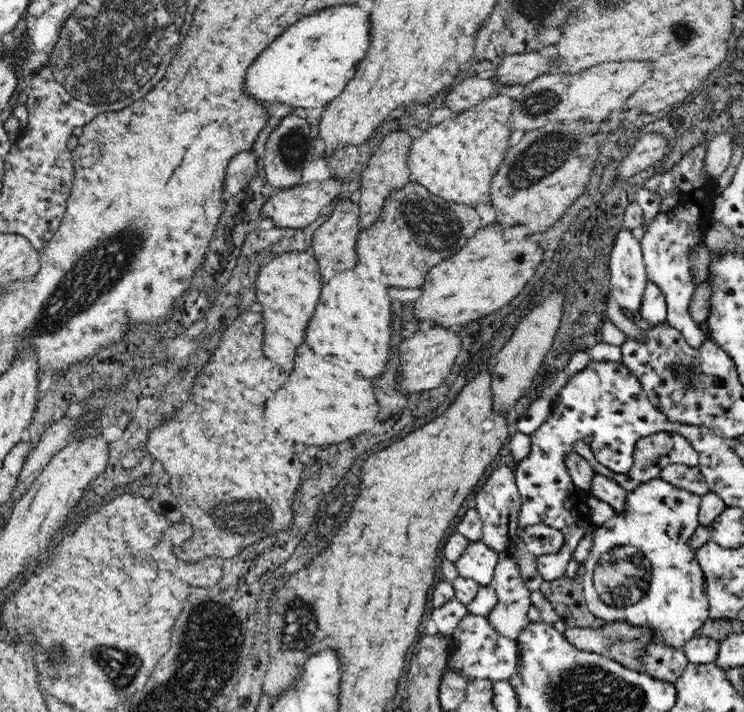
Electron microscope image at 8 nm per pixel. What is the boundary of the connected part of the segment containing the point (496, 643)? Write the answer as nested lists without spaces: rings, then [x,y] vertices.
[[[470,613],[464,616],[458,627],[450,634],[447,652],[446,669],[458,670],[468,682],[475,681],[477,678],[490,679],[494,683],[505,681],[520,666],[520,649],[516,641],[506,638],[492,628],[487,617]]]

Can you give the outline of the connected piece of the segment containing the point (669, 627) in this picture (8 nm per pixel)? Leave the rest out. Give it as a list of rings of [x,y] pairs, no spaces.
[[[654,478],[651,481],[644,482],[644,484],[640,484],[640,486],[636,486],[632,492],[626,492],[624,512],[622,514],[615,514],[612,518],[608,519],[608,522],[596,528],[593,532],[593,543],[590,554],[584,562],[585,571],[583,572],[581,583],[588,610],[592,612],[594,617],[601,618],[604,622],[625,622],[626,624],[643,626],[649,630],[646,636],[648,639],[660,638],[668,646],[672,646],[672,648],[683,648],[688,640],[695,637],[694,634],[704,626],[704,622],[709,618],[707,585],[704,585],[705,574],[700,563],[696,560],[695,550],[692,550],[689,545],[690,537],[699,525],[700,501],[700,495],[676,487],[662,478]]]

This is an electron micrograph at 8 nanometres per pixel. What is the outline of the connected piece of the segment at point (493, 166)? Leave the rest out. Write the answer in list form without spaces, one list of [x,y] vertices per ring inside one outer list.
[[[511,92],[492,94],[470,110],[445,118],[431,130],[423,130],[424,136],[413,139],[408,152],[410,179],[448,202],[472,208],[478,204],[490,204],[492,174],[498,172],[498,166],[504,160],[506,142],[511,134],[508,118],[513,99]]]

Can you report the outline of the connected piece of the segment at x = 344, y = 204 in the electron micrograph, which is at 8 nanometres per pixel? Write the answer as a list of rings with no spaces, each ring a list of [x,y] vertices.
[[[350,199],[339,200],[331,212],[330,218],[314,231],[310,252],[318,261],[320,277],[324,283],[327,283],[336,272],[348,270],[358,264],[356,240],[358,240],[358,232],[361,230],[358,226],[359,214],[358,203],[354,203]]]

